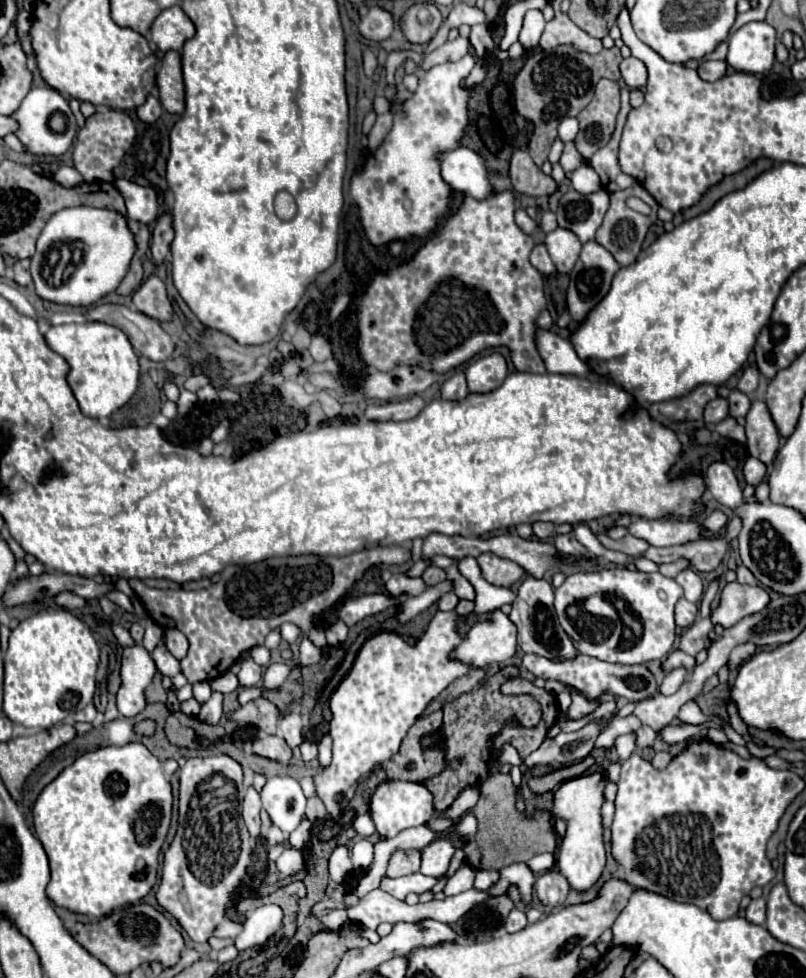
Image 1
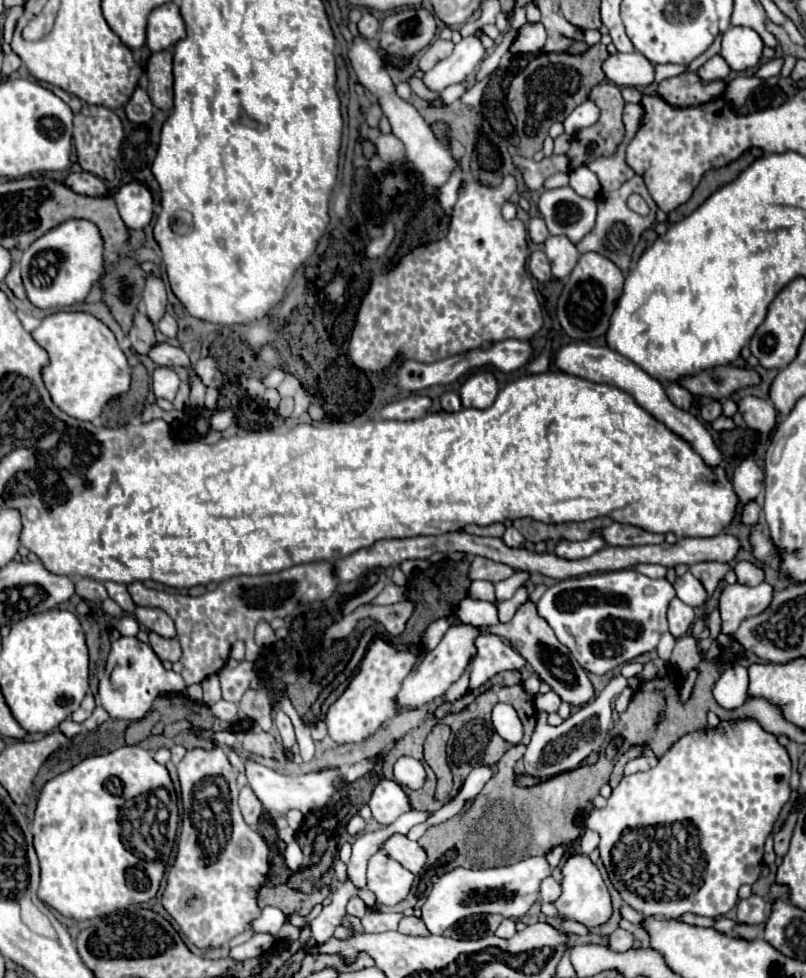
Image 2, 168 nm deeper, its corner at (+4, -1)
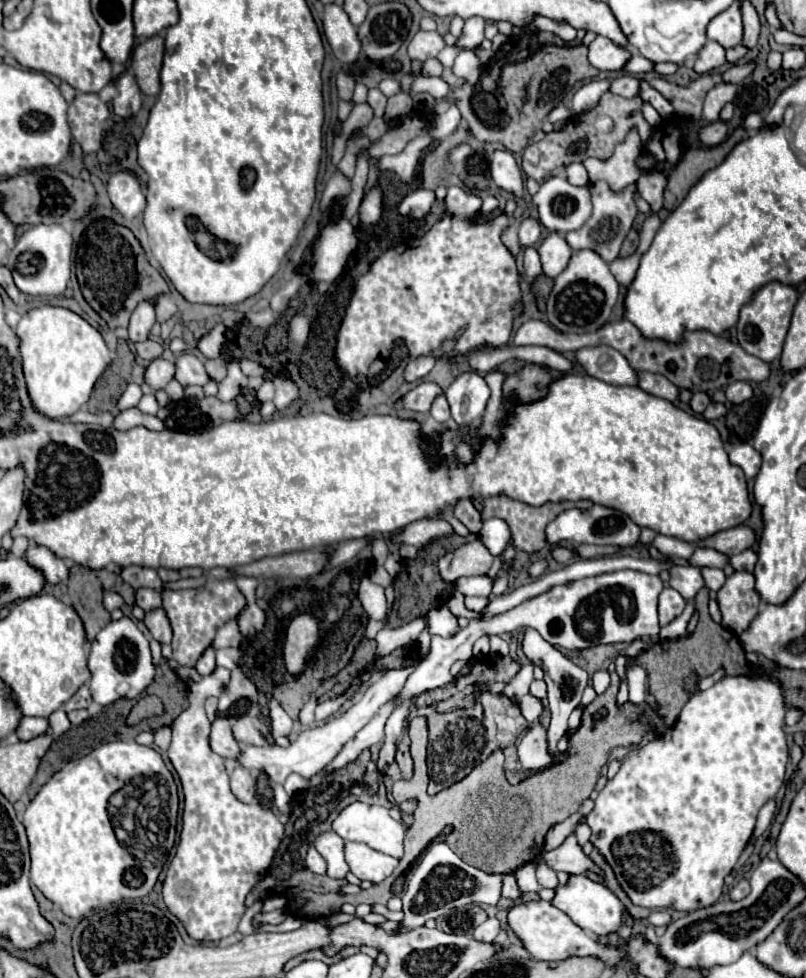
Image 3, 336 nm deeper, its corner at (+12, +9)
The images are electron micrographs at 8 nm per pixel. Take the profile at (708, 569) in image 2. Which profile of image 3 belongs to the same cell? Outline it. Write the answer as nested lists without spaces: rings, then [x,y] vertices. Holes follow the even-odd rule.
[[[657,535],[655,541],[653,541],[653,547],[657,551],[661,551],[663,555],[669,555],[669,557],[691,557],[691,553],[695,551],[693,545],[681,541],[681,539],[675,539],[675,537],[665,537],[665,535]]]

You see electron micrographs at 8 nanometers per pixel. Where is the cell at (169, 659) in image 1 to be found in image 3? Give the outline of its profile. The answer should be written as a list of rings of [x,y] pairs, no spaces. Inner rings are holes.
[[[163,607],[145,613],[143,623],[147,625],[147,629],[151,631],[151,635],[159,643],[171,643],[171,625],[169,625],[169,619],[167,619],[167,613],[163,611]]]

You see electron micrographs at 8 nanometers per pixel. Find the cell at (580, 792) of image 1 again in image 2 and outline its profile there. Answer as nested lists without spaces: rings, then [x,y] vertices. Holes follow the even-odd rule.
[[[573,853],[567,857],[567,861],[561,867],[563,879],[561,879],[561,897],[555,901],[555,907],[561,915],[575,919],[583,925],[601,925],[609,919],[611,915],[611,901],[609,901],[609,891],[603,883],[603,877],[597,869],[597,865],[589,859],[585,853]]]

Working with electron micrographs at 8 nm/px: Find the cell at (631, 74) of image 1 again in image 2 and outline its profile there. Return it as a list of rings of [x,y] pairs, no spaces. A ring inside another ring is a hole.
[[[617,53],[609,55],[603,63],[607,79],[619,87],[637,87],[643,89],[653,83],[653,63],[641,53]]]

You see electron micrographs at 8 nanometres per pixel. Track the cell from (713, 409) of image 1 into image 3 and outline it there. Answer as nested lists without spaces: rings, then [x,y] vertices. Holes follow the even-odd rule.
[[[693,393],[691,401],[689,401],[689,405],[691,405],[691,409],[693,409],[695,413],[703,413],[709,403],[711,403],[711,397],[709,397],[707,393]]]

